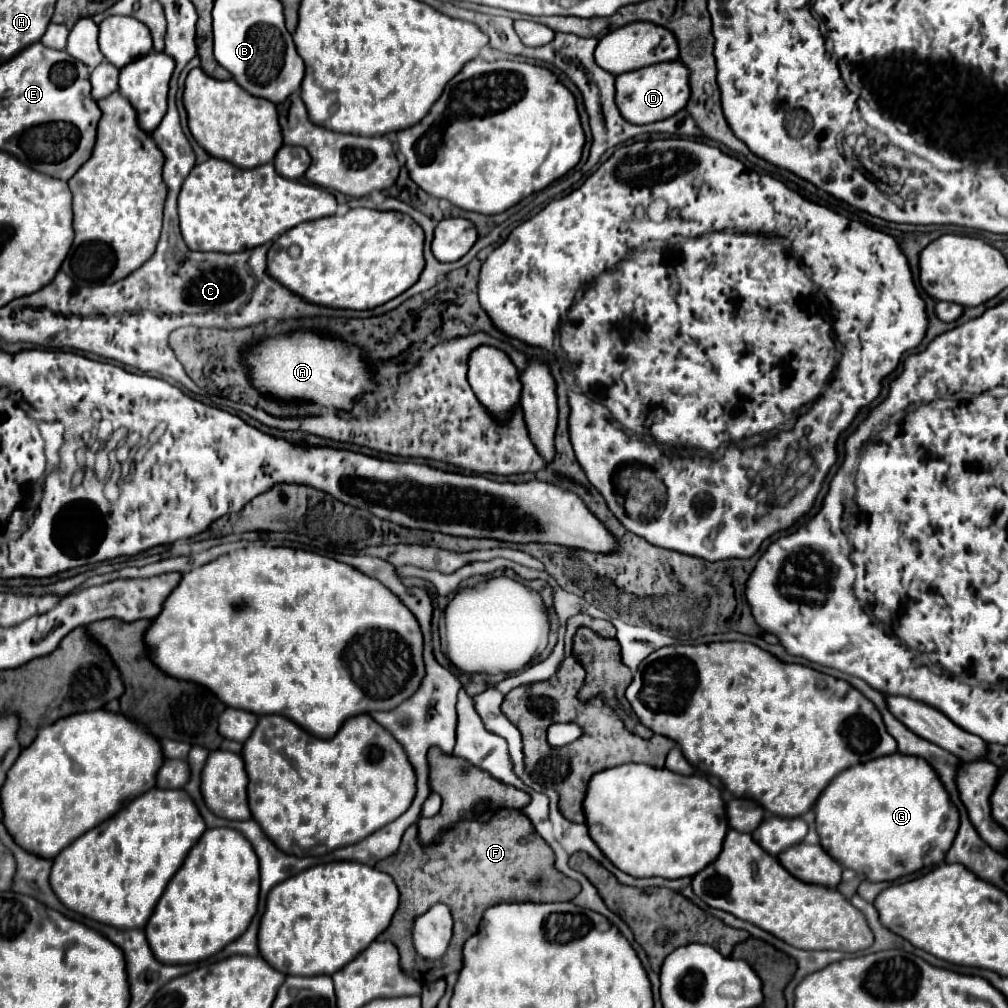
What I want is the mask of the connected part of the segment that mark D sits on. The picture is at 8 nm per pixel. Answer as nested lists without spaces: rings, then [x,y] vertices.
[[[680,60],[660,62],[632,72],[624,72],[616,76],[616,106],[622,118],[626,118],[632,124],[652,124],[670,118],[676,112],[680,112],[690,98],[688,78],[690,78],[690,70],[682,66]]]

